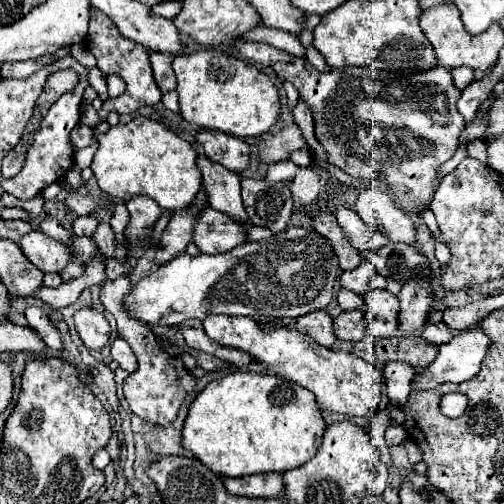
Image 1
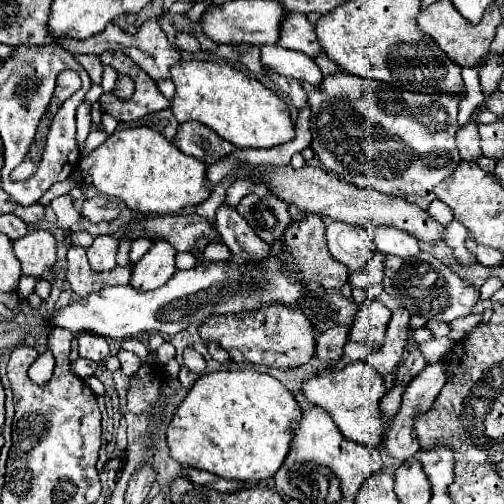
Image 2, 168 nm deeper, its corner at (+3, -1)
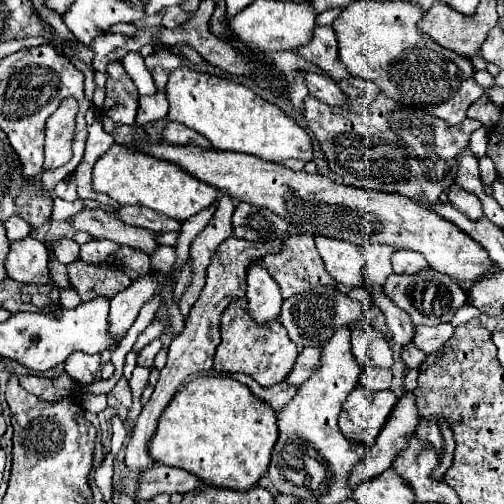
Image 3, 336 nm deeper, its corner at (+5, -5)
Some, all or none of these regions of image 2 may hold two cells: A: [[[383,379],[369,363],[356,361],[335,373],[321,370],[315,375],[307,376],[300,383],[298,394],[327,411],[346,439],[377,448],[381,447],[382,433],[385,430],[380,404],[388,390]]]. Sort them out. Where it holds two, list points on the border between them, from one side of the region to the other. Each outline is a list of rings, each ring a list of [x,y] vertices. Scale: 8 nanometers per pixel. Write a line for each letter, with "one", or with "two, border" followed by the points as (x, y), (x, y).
A: one

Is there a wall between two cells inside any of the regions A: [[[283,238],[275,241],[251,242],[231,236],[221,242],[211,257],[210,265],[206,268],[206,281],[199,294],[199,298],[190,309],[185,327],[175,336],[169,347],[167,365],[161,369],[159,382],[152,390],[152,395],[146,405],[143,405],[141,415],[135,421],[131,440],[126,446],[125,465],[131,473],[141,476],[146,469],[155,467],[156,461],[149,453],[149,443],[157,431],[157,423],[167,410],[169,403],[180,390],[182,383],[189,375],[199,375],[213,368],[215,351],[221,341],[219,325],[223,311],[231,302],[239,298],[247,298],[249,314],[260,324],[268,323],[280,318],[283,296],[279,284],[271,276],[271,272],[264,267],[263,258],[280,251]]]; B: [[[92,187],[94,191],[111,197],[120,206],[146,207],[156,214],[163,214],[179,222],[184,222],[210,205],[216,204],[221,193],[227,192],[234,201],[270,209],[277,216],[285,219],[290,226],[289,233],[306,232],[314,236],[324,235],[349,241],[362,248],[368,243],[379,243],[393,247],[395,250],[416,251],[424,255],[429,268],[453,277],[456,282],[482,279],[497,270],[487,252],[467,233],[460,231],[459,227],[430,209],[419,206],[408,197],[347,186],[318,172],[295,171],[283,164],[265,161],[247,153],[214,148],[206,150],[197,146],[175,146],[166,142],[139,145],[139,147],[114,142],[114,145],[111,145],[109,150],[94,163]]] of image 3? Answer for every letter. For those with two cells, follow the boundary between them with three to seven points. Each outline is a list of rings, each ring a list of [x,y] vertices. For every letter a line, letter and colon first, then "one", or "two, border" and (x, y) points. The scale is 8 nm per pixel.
A: two, border (262, 258), (255, 259), (246, 270), (245, 297)
B: two, border (138, 148), (178, 164), (200, 180), (212, 184), (221, 192)

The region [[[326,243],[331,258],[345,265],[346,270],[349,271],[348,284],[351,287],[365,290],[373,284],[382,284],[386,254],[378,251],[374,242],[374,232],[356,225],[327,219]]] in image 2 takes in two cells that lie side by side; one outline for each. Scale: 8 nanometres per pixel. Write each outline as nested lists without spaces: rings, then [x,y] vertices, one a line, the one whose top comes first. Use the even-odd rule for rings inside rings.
[[[330,219],[326,221],[326,243],[331,258],[345,265],[350,274],[361,269],[378,251],[374,232]]]
[[[376,251],[373,257],[370,257],[369,262],[365,263],[361,269],[358,269],[353,274],[349,274],[348,284],[353,288],[365,290],[366,287],[373,284],[382,284],[385,271],[386,254],[381,251]]]

